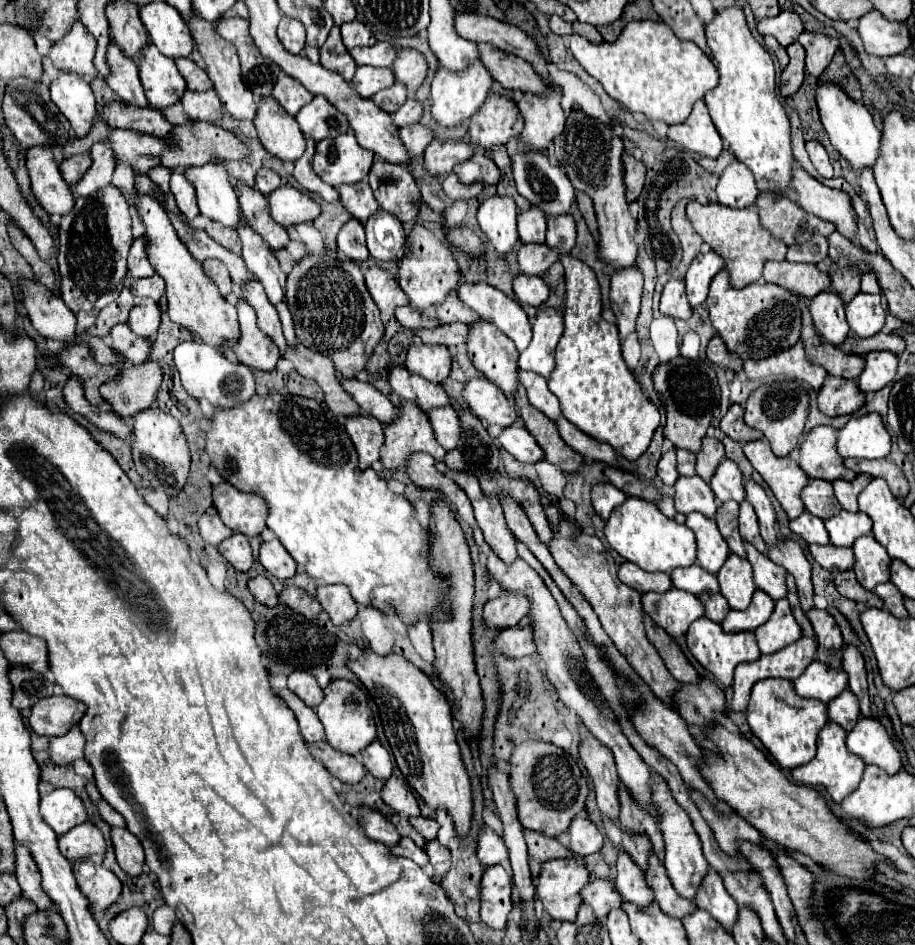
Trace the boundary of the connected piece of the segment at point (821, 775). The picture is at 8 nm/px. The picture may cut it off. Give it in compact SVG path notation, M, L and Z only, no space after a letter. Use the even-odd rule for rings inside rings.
M827 722L817 738L817 756L811 762L793 770L795 782L805 784L805 786L825 788L829 792L829 796L833 798L833 802L837 802L837 804L843 802L843 798L849 796L859 786L859 782L863 778L863 770L865 770L865 762L859 756L849 754L847 746L845 746L845 738L847 738L847 732L839 724Z

